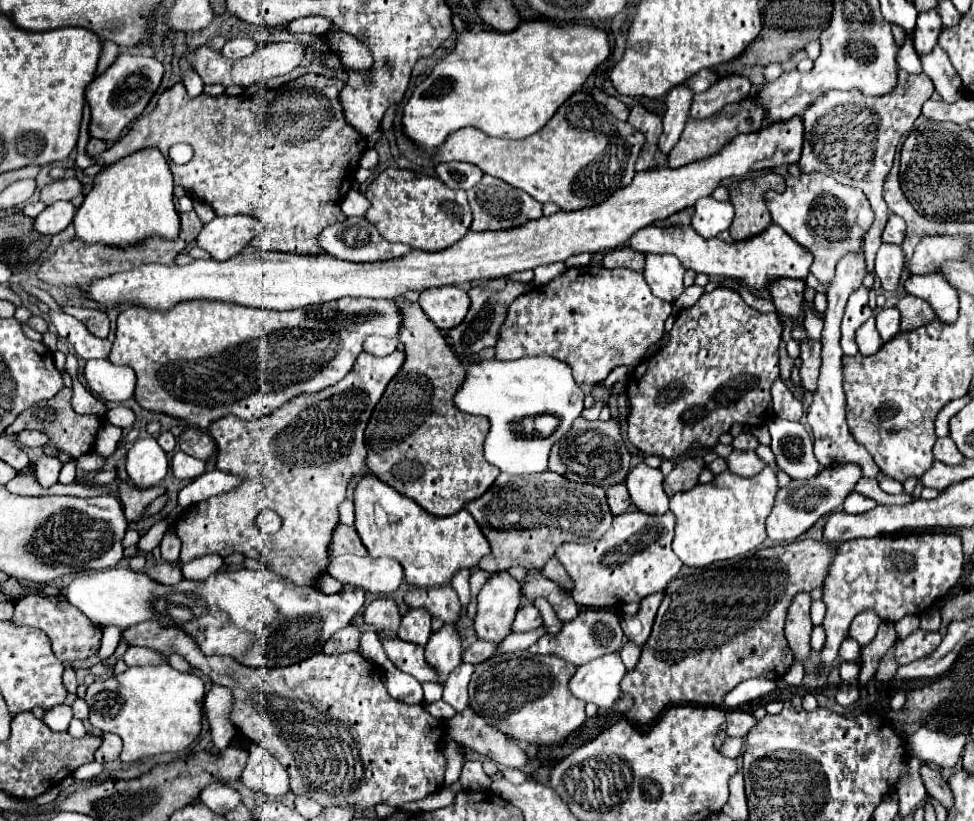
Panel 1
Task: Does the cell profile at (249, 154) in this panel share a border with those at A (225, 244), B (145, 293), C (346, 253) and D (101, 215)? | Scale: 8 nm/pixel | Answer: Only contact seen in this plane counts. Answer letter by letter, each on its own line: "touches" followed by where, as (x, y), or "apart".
A: touches (248, 215)
B: touches (289, 252)
C: touches (323, 229)
D: touches (137, 151)

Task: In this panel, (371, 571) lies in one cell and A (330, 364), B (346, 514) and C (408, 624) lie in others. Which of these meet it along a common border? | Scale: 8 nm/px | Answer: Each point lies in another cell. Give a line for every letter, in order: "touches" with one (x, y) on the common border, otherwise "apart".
A: apart
B: apart
C: apart

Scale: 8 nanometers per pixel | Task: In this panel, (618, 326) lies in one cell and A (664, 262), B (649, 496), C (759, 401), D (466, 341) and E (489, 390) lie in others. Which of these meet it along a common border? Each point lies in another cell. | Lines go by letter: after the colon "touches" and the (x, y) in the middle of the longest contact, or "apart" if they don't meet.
A: touches (652, 292)
B: apart
C: touches (641, 361)
D: touches (507, 313)
E: touches (550, 357)

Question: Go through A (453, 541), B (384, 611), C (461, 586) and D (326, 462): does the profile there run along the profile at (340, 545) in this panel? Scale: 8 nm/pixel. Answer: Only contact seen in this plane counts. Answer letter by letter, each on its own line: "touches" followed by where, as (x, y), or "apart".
A: touches (360, 540)
B: apart
C: apart
D: touches (330, 540)

